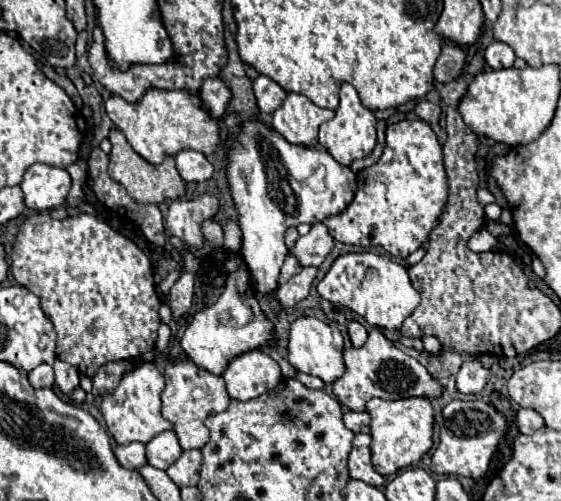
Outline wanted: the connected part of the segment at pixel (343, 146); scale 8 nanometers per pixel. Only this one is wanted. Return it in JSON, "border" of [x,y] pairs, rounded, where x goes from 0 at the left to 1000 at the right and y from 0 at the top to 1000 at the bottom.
{"border":[[[610,168],[606,212],[599,220],[599,232],[588,244],[570,251],[567,279],[572,291],[581,291],[588,311],[610,331],[624,331],[631,319],[652,315],[667,299],[667,291],[670,291],[670,232],[663,220],[645,212],[638,184],[627,168]]]}

